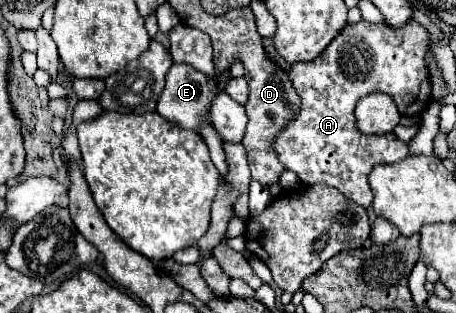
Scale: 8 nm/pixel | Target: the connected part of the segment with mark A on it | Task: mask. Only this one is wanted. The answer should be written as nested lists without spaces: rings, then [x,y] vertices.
[[[415,20],[407,22],[409,26],[393,28],[387,24],[373,24],[373,22],[355,22],[345,26],[333,42],[313,60],[313,62],[297,62],[291,64],[289,80],[293,82],[293,88],[297,90],[301,98],[301,108],[295,114],[295,118],[275,136],[273,150],[279,158],[279,162],[285,166],[285,170],[291,170],[299,176],[299,180],[317,184],[325,182],[339,192],[343,192],[349,200],[357,202],[363,208],[369,208],[373,202],[371,188],[367,184],[367,176],[377,164],[393,164],[401,158],[409,156],[409,146],[401,142],[395,134],[361,134],[355,126],[355,104],[359,98],[371,92],[383,92],[389,94],[395,104],[399,106],[401,114],[421,114],[431,104],[431,76],[425,64],[425,54],[429,48],[429,32]]]

